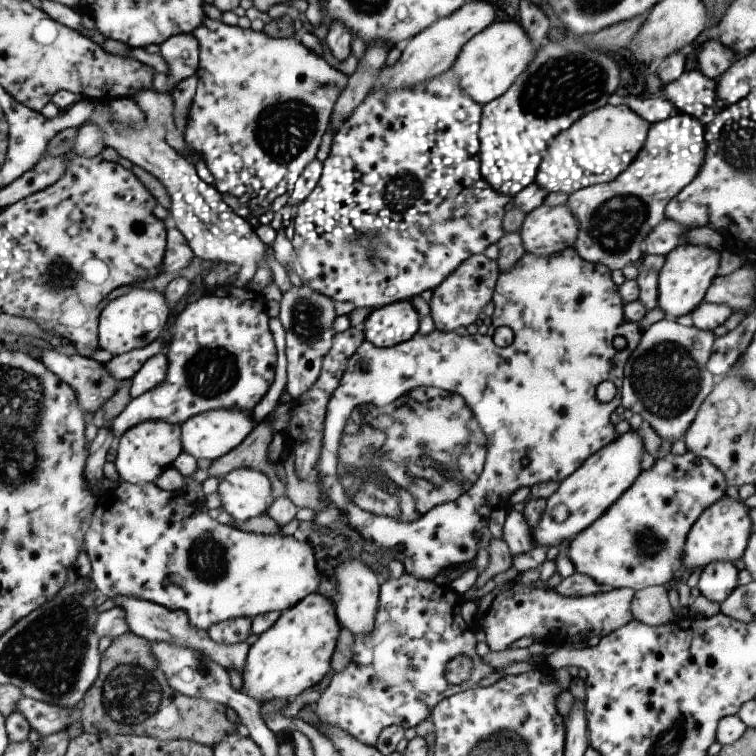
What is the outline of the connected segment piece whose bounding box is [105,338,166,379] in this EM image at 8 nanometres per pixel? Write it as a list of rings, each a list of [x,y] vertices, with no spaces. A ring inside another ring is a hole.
[[[159,338],[141,349],[130,350],[130,352],[113,356],[107,362],[110,372],[114,372],[118,378],[132,378],[147,360],[160,352],[165,352],[166,344]]]

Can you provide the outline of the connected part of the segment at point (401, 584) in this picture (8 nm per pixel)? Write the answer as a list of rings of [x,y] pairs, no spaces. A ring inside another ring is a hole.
[[[404,573],[398,579],[390,577],[380,585],[380,602],[376,612],[374,634],[367,637],[355,636],[352,647],[352,662],[336,672],[327,688],[320,695],[313,708],[319,720],[324,724],[336,726],[358,738],[360,742],[375,746],[378,735],[383,728],[398,725],[402,728],[412,728],[430,718],[432,710],[443,698],[478,687],[480,680],[493,672],[481,656],[476,652],[476,636],[473,625],[464,621],[460,608],[464,597],[450,587],[440,587],[434,581],[414,578],[413,574]],[[456,656],[468,656],[472,660],[472,680],[462,682],[458,686],[448,684],[446,680],[446,664]]]

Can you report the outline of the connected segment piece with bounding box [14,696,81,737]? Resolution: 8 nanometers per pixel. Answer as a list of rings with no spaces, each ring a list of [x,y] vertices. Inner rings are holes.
[[[24,696],[17,702],[14,712],[20,712],[26,718],[30,731],[35,731],[40,737],[54,734],[64,726],[69,728],[81,716],[80,706],[76,706],[74,710],[62,710],[60,706],[50,706]]]

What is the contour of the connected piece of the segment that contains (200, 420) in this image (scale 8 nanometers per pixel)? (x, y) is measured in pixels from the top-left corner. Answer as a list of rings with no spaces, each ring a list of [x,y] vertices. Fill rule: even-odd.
[[[218,409],[203,412],[180,425],[182,450],[192,454],[197,459],[208,458],[208,460],[216,460],[216,458],[224,456],[224,454],[242,444],[244,438],[250,436],[250,432],[254,430],[256,423],[251,413],[246,411]]]

